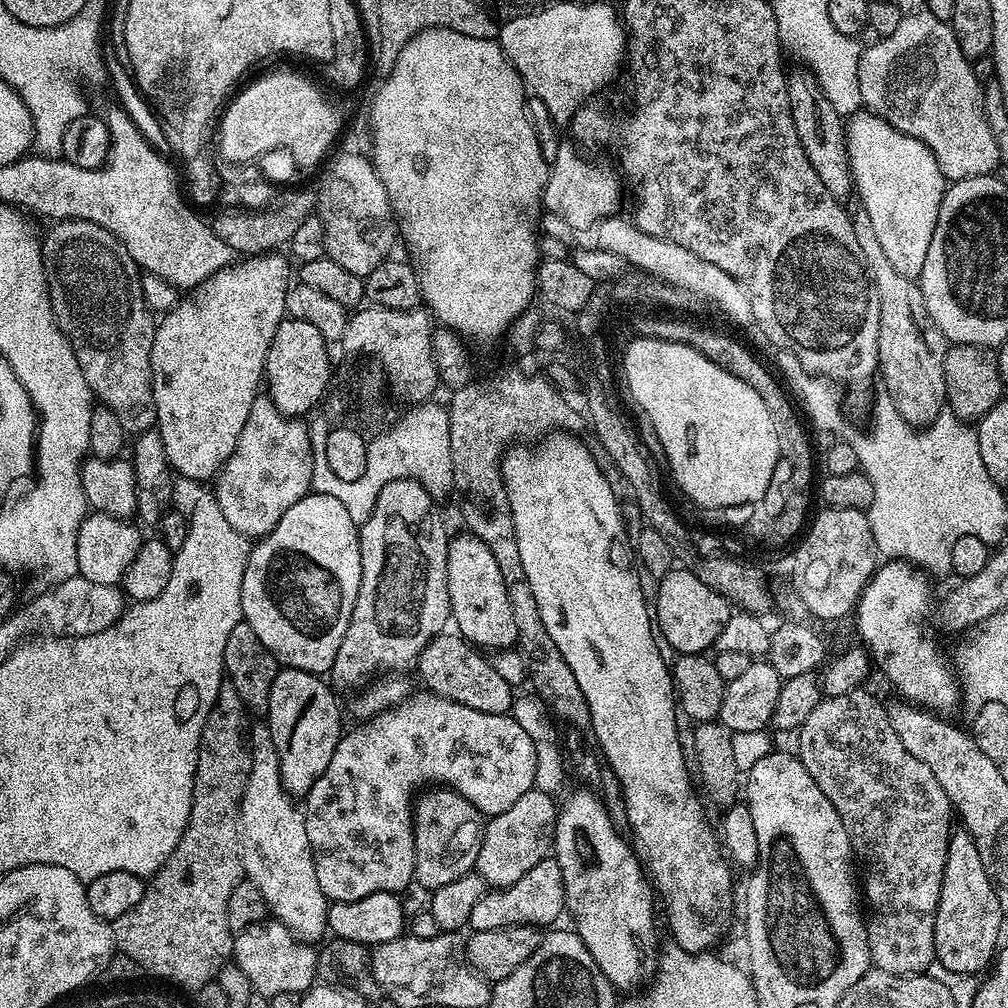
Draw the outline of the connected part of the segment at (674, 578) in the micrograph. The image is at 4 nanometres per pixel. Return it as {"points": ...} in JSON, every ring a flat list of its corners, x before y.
{"points":[[680,566,673,567,672,571,659,577,657,584,660,585,656,588,656,604,654,600,654,624,662,637,663,643,665,645,668,643,676,654,697,655,707,653,707,648,711,649,715,645,718,634,722,634,722,626,726,626,728,621,730,615,730,609,728,609,729,597,710,586,706,586,706,582,702,582,702,578,698,578,695,571,688,569,687,572]]}

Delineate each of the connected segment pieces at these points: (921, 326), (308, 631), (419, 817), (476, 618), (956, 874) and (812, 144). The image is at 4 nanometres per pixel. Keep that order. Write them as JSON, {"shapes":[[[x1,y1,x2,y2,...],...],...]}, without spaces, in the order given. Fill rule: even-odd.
{"shapes":[[[857,207,855,211,850,216,854,238,878,298,879,379,884,379,884,388,889,396,887,399,905,425,927,426,946,408,944,356,948,353,949,345,928,318,919,283,898,274,898,270,890,266,878,243,878,234,874,234,874,226,870,226,866,210]],[[319,490,303,496,282,518,276,523,266,535,259,537,251,545,248,553,248,565,242,578,242,610,243,619,251,625,259,638,268,647,268,651,276,657,281,665,290,668,301,668,307,672,324,674,329,671,338,654,338,648,342,646,342,638,346,638,346,630,350,626,350,618,354,614,354,602,358,598,358,586,362,582,362,558,360,557,360,534,358,526,350,520,346,508,342,506,338,498,327,496]],[[447,786,425,791,414,804,414,880,435,890,469,875,476,866,484,825,482,814,462,793]],[[479,535,451,537,448,546,448,588,451,619,456,622,455,631,477,649,496,648,508,650,517,643,516,627,494,554]],[[963,830,953,831,948,839,946,870,942,874,934,922,935,963,960,976,968,976,971,972,983,973,993,963,998,951,1000,927,1004,920,1006,913,1000,909,998,894,990,878,986,878,986,866,982,866,974,838]],[[799,70,789,71,788,97,790,98,790,114,794,118,794,130,798,130,798,142,802,142,802,150,806,150,806,158,810,158,810,166,818,170,818,178,822,178,822,186,830,190,836,200,847,201,849,192,853,191,852,174,848,166,848,142,846,124,838,110,834,110,834,102,826,98,826,94,816,81,813,72]]]}

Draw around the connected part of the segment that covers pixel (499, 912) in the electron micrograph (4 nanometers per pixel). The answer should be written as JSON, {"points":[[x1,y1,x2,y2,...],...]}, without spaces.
{"points":[[549,858,538,862,538,866,534,866,532,870,526,870,526,874,522,874,522,878,518,878,518,882,514,882,509,888,485,891,478,898,478,902,474,902,474,910,470,910,467,927,472,932,485,932,499,928,552,924,565,908,564,870,559,859]]}

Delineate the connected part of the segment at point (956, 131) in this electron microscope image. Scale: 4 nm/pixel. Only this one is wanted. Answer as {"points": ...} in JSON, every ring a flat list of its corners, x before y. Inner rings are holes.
{"points":[[912,12,901,15,898,27,895,28,894,34,877,39,877,44,872,44,863,49,858,62,858,86,860,87,860,103,871,115,879,116,885,120,890,128,896,132,902,133,904,136,917,140,932,152,937,162,937,168,943,174,945,181,965,180,966,178,974,178,975,176,990,176,1001,167,1000,155,998,148,994,142,994,136,990,134,990,126,984,117,984,90,982,80,976,77,976,72,969,60,964,57,962,50,958,46,958,42,952,33,952,25,947,19,935,16,932,12]]}

